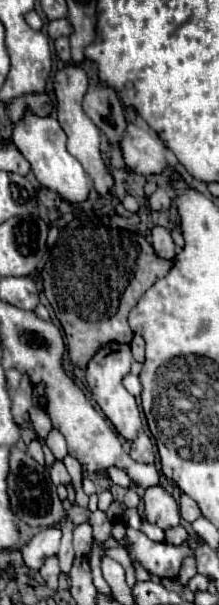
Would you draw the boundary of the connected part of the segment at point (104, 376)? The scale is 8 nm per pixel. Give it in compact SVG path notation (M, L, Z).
M107 344L103 346L95 358L89 362L87 366L87 384L93 392L95 402L101 406L101 410L105 412L105 416L113 422L113 426L117 428L117 432L127 438L133 440L136 438L141 428L141 414L139 414L139 406L134 396L131 396L125 386L123 386L123 378L129 374L131 364L133 364L133 356L131 356L131 348L127 344Z

